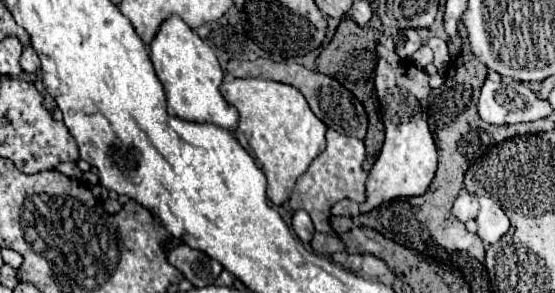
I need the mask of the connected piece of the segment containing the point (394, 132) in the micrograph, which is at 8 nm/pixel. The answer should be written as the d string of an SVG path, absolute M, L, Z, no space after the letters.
M379 60L375 68L375 90L381 104L381 118L385 124L385 142L373 164L367 180L367 198L357 204L353 200L341 200L331 208L333 216L357 216L369 212L383 202L401 196L419 196L429 188L437 170L437 146L427 122L427 98L431 92L429 76L415 68L411 62L403 62L399 68L391 68L385 60Z

